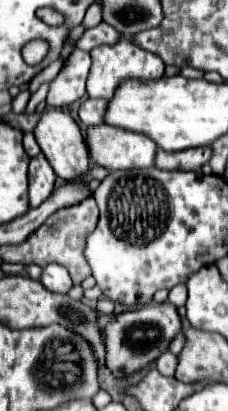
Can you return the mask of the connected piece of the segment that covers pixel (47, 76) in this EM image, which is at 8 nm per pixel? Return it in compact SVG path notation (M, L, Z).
M61 56L55 60L55 62L51 62L43 72L39 72L31 82L29 82L29 92L33 94L43 82L51 82L55 76L57 76L57 72L59 72L59 68L61 68L61 64L63 64L63 60L61 60Z

